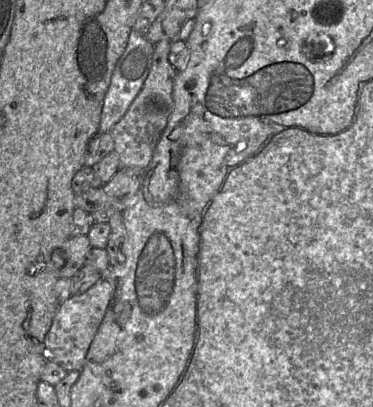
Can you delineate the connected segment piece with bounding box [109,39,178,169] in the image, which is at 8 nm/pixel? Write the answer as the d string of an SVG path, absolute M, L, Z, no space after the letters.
M164 39L154 45L148 77L126 114L109 132L113 137L114 151L118 154L122 167L145 169L150 164L154 150L166 128L173 110L173 86L178 73L168 58L171 43L171 40Z

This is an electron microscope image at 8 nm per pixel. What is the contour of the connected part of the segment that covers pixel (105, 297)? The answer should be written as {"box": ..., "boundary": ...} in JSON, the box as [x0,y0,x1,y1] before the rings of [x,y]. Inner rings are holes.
{"box":[44,276,113,372],"boundary":[[[105,276],[86,292],[72,295],[60,304],[44,340],[47,361],[55,362],[67,372],[80,371],[112,296],[113,282]]]}

